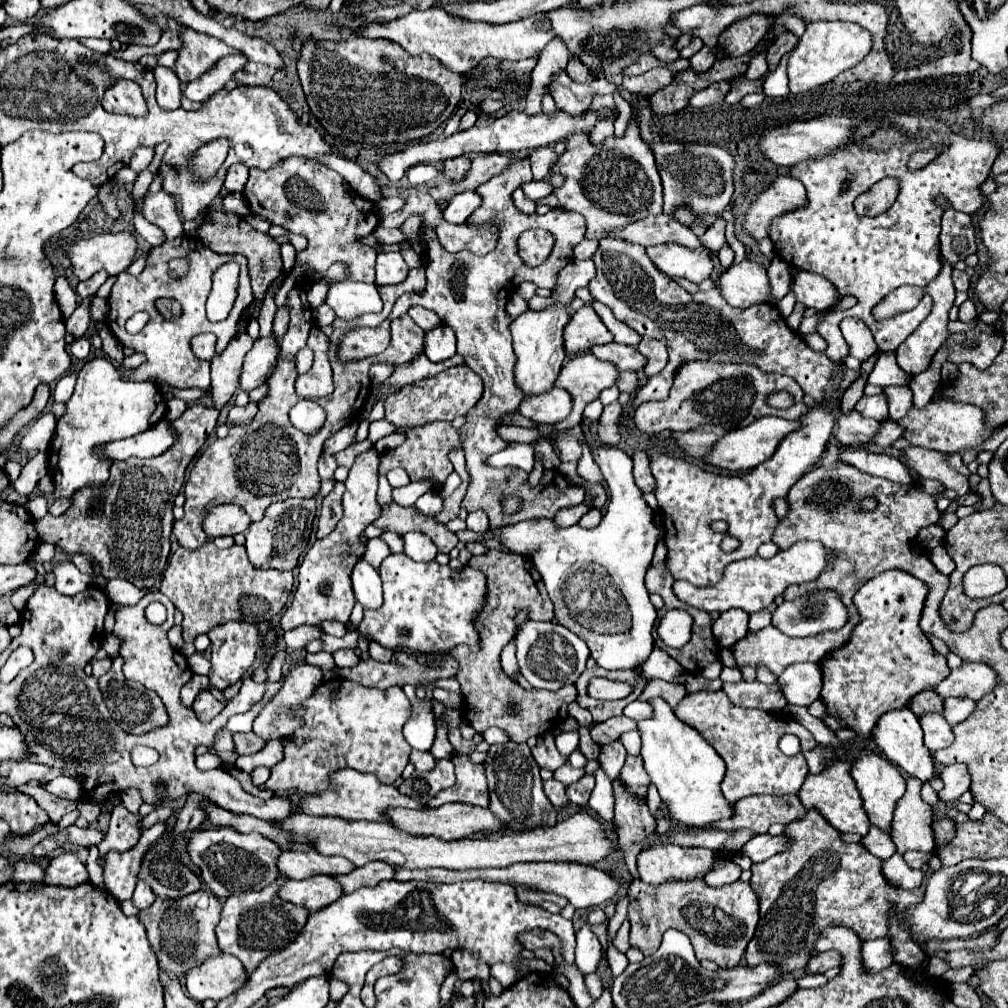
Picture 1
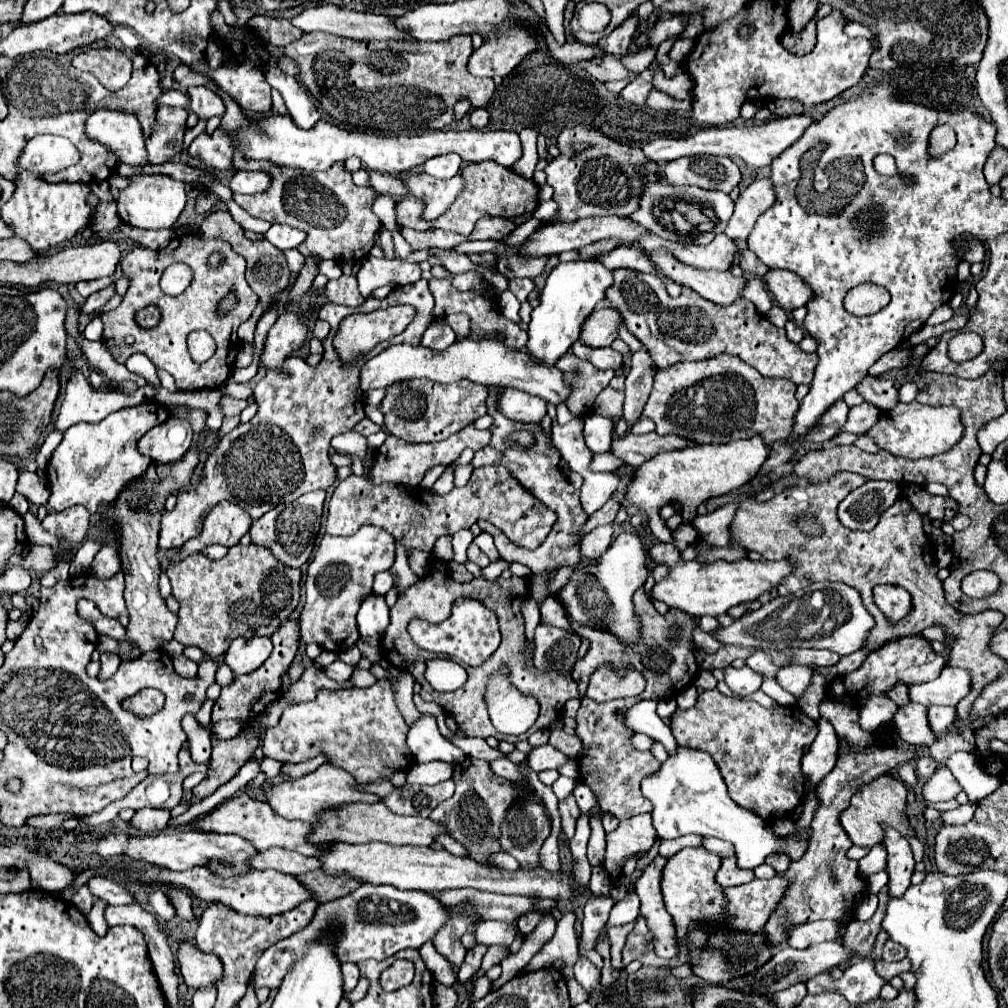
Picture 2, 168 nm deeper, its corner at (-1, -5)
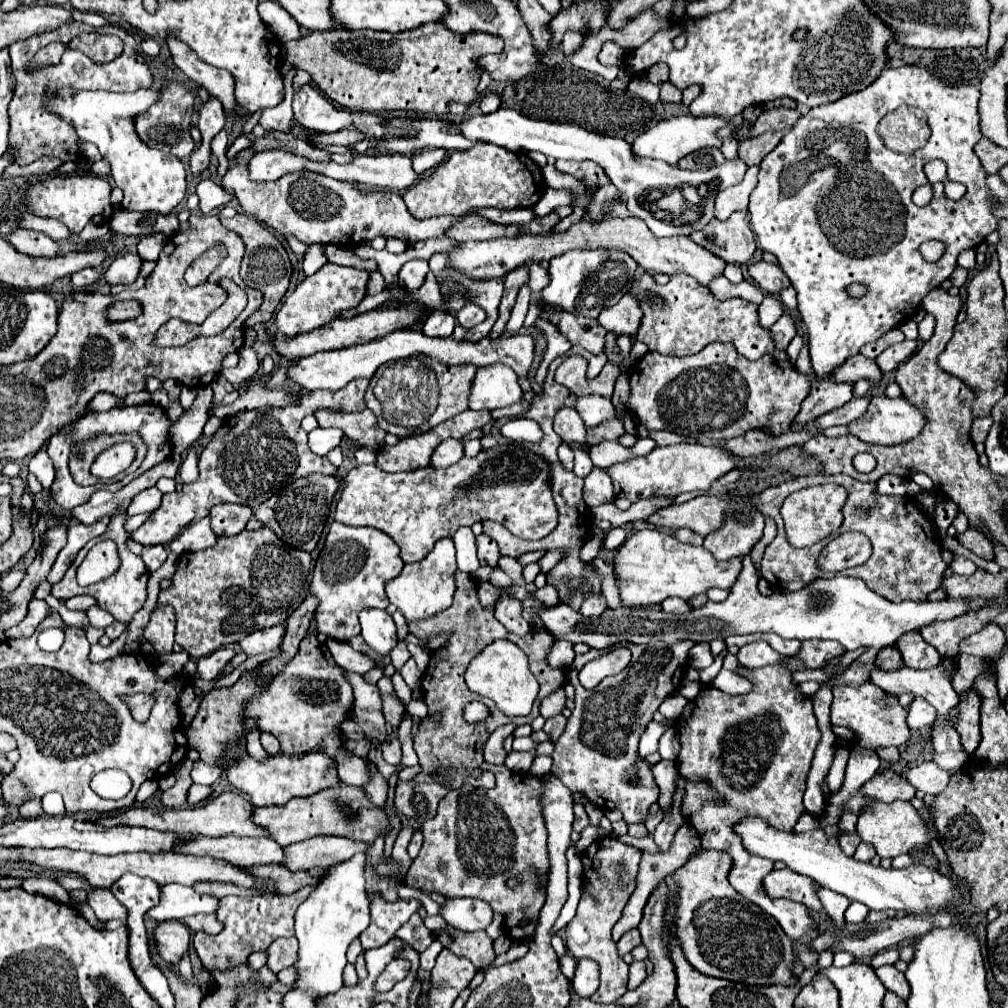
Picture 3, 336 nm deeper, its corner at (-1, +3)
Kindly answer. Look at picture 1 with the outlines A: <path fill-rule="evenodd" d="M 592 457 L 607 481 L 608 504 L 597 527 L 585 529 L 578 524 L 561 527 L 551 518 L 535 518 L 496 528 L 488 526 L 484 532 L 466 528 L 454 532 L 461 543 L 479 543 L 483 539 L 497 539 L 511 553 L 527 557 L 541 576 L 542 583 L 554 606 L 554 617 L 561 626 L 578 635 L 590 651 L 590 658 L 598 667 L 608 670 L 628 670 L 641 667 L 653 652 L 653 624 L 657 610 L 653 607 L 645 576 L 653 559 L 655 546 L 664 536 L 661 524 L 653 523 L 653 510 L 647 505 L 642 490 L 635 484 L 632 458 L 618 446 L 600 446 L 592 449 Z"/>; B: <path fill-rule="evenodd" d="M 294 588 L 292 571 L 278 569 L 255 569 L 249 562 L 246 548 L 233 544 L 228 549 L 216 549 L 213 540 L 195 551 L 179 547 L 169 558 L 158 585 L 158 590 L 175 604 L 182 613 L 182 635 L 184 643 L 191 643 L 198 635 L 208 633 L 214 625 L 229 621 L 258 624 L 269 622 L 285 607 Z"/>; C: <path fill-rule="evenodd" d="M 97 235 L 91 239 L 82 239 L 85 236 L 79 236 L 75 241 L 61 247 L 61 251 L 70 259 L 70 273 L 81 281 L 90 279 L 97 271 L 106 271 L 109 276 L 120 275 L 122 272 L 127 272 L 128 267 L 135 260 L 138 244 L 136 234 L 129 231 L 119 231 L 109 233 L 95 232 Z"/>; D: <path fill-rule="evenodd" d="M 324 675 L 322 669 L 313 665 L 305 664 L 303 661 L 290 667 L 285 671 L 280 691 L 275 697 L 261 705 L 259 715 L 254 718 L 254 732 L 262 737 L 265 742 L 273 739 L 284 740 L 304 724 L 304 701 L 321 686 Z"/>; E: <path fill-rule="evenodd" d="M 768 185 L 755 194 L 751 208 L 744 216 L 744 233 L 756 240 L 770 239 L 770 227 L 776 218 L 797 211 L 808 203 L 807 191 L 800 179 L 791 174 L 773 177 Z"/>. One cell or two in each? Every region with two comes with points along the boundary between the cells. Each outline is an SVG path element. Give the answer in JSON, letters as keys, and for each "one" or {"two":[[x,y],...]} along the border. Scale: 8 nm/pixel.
{"A":"one","B":"one","C":"one","D":"one","E":"one"}

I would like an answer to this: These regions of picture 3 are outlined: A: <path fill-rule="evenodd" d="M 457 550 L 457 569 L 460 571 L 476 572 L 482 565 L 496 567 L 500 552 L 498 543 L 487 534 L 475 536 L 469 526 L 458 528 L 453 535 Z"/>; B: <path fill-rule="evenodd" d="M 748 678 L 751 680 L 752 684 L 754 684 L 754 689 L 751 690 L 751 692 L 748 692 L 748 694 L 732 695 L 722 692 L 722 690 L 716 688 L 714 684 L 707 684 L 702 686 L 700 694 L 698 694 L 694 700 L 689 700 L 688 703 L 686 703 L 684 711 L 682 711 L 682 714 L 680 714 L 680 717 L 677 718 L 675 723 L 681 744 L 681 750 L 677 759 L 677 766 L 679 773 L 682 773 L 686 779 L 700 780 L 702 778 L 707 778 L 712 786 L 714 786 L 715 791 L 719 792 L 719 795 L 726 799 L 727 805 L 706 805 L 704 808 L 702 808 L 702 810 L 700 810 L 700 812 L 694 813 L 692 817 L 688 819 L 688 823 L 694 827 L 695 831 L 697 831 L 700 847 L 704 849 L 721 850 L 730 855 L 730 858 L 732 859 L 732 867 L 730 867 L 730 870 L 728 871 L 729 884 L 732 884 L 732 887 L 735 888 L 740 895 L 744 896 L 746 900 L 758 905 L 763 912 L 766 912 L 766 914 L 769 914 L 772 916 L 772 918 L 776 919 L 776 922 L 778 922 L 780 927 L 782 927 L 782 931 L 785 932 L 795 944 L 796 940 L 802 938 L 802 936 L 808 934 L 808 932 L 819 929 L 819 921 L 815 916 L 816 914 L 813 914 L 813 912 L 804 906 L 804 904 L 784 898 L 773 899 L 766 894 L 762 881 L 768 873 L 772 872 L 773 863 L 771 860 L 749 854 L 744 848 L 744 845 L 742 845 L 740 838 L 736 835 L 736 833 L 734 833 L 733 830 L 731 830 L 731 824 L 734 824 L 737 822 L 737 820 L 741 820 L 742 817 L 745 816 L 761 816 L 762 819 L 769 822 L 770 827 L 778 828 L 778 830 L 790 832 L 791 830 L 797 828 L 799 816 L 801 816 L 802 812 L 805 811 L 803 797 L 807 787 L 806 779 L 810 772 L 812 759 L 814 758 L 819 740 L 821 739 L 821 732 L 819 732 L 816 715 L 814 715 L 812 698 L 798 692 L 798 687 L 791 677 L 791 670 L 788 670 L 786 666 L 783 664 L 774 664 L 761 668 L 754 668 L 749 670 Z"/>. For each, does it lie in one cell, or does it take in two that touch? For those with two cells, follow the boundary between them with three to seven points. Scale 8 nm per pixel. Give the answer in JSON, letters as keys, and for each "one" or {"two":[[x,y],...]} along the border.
{"A":{"two":[[475,536],[476,557],[480,565]]},"B":"one"}

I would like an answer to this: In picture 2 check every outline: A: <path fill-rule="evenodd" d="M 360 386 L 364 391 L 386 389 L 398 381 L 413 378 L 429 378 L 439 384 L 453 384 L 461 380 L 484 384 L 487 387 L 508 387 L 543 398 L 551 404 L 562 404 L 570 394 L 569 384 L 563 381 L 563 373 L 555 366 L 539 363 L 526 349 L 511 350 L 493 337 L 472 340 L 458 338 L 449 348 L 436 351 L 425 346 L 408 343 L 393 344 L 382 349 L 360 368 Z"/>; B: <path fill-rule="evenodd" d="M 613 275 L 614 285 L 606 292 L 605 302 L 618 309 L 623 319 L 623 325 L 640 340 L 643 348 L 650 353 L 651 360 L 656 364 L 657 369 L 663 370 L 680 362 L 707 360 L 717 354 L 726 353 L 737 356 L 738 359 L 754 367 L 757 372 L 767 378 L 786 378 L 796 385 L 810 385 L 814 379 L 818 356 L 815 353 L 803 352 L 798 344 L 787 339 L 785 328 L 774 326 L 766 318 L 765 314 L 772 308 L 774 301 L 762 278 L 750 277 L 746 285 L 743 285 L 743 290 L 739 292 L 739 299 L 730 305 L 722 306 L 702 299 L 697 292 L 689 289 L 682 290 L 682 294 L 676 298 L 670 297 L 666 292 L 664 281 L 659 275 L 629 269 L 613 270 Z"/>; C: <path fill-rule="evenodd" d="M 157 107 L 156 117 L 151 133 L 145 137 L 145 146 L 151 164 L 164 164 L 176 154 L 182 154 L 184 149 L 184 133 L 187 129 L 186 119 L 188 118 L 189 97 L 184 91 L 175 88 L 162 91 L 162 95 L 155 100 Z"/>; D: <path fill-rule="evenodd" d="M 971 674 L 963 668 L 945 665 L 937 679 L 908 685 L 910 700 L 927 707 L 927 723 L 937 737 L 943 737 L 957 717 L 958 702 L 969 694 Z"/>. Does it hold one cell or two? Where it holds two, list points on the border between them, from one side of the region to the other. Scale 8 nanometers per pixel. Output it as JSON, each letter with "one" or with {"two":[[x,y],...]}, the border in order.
{"A":"one","B":{"two":[[739,297],[747,299],[764,315]]},"C":{"two":[[157,108],[161,106],[181,106],[187,109]]},"D":{"two":[[927,707],[933,704],[955,707]]}}

